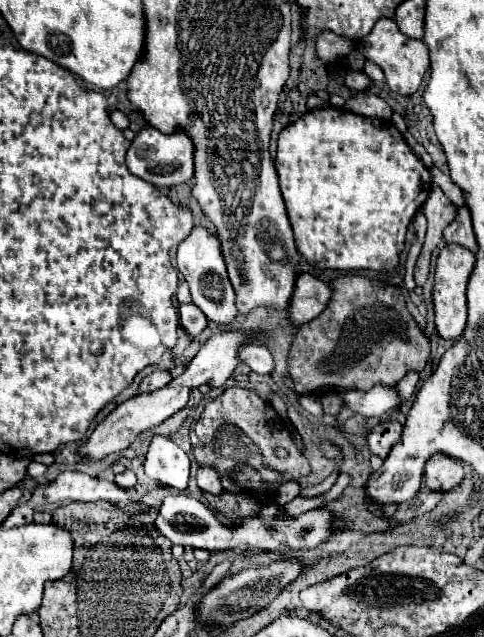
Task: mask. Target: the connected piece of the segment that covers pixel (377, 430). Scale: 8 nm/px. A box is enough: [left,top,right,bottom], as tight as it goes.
[367,419,403,459]

